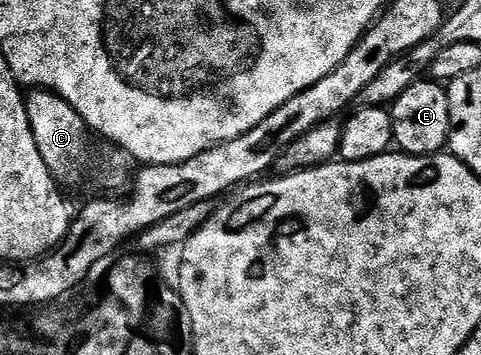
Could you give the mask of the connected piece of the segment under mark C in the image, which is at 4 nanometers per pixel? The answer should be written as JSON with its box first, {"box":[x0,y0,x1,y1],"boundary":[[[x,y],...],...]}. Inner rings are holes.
{"box":[26,88,125,189],"boundary":[[[36,88],[26,96],[26,113],[29,115],[30,126],[33,127],[34,138],[37,140],[38,151],[49,167],[50,173],[60,186],[79,185],[90,177],[96,177],[107,189],[119,189],[123,185],[123,161],[125,157],[118,148],[106,147],[98,149],[91,142],[92,130],[73,111],[73,107],[65,99],[55,93]]]}

